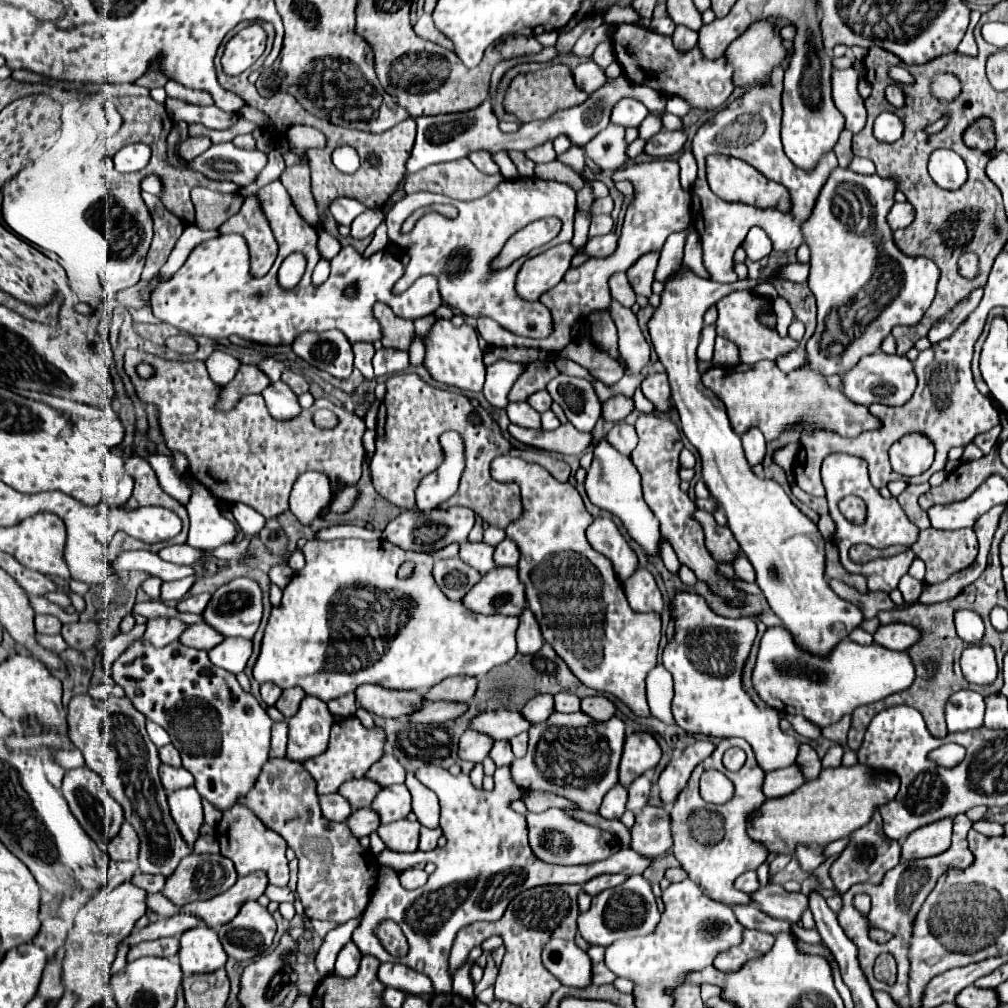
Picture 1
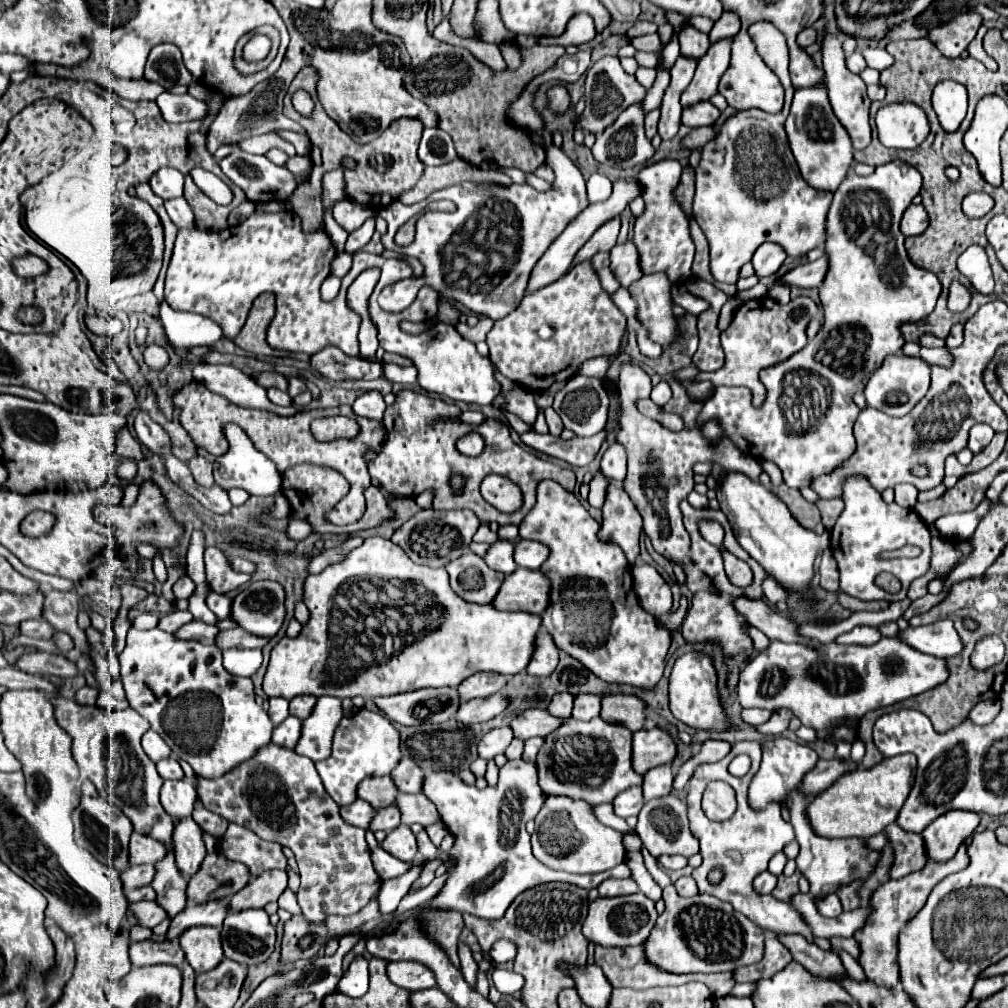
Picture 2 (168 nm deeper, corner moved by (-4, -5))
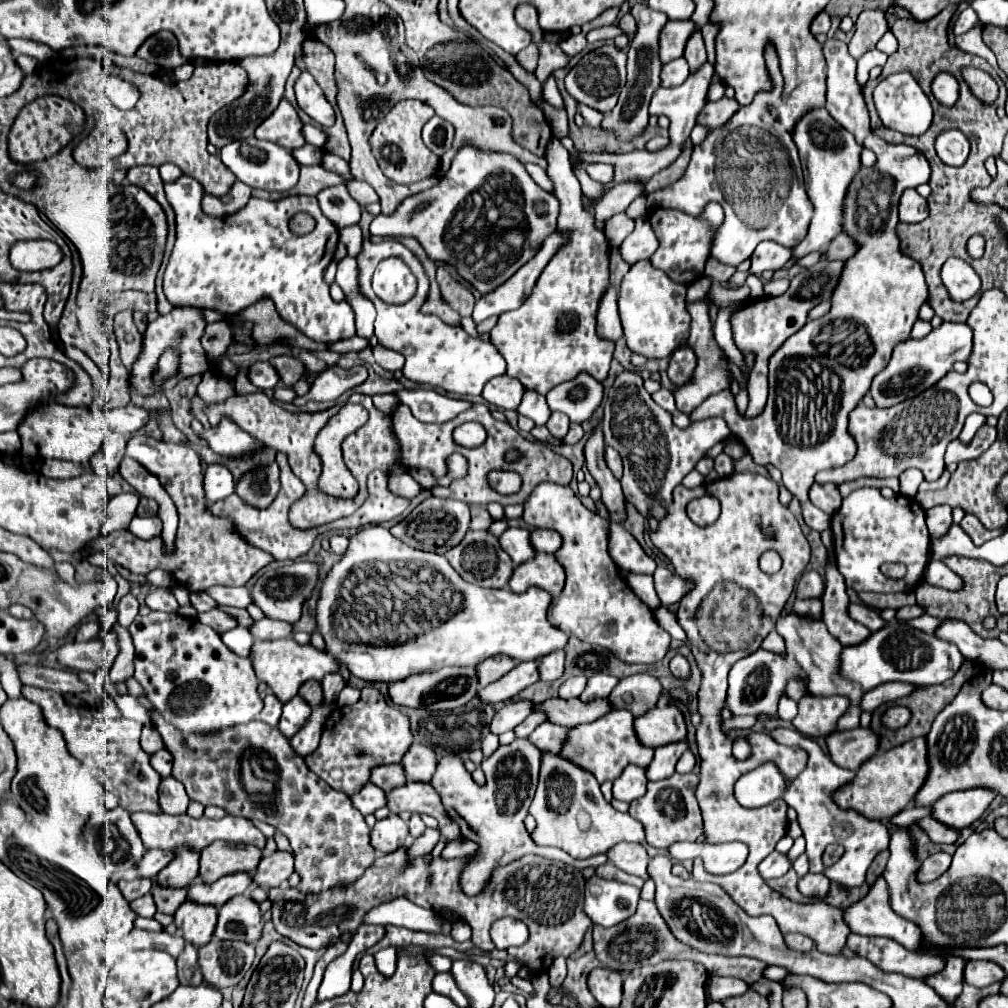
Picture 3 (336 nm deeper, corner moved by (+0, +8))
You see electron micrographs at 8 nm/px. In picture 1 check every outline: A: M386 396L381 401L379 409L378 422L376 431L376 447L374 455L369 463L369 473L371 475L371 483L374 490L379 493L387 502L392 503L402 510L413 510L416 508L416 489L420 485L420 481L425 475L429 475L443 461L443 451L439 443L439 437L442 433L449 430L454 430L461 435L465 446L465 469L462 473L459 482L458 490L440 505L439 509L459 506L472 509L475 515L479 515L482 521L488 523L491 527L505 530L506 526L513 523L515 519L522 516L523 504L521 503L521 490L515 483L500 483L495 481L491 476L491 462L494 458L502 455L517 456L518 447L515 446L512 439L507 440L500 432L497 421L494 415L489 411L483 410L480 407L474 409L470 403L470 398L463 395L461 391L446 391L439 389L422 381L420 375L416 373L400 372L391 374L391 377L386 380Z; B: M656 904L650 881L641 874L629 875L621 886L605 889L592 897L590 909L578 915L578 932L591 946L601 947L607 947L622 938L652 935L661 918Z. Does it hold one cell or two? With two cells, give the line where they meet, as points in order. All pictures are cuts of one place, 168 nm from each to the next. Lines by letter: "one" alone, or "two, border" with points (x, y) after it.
A: one
B: one

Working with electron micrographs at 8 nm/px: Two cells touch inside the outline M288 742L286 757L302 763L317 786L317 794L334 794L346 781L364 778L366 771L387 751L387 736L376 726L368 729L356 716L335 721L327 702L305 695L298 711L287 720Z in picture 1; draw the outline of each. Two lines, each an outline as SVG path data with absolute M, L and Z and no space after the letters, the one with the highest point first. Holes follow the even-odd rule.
M305 695L298 711L287 720L288 742L286 757L303 763L324 753L335 720L327 702Z
M348 716L339 721L335 721L331 727L329 743L326 751L303 761L302 766L306 768L317 786L317 794L334 794L346 781L364 778L366 771L374 763L382 758L382 754L387 751L387 736L384 730L376 726L368 729L363 726L356 716Z

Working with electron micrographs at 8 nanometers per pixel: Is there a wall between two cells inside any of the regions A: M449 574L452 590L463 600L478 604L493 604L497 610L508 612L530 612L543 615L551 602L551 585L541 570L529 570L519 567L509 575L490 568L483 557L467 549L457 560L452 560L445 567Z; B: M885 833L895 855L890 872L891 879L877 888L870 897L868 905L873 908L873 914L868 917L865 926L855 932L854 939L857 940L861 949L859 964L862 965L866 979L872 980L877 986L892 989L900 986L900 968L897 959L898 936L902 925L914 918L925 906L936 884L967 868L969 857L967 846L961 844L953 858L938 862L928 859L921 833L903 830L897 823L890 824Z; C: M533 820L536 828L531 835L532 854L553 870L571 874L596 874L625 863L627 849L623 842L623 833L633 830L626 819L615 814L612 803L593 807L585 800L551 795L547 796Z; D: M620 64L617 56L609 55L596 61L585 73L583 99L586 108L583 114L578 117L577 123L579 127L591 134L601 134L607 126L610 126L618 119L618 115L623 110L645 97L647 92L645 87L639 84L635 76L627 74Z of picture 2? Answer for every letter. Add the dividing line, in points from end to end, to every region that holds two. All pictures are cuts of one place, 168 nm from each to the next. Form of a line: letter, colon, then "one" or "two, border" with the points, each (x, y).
A: two, border (506, 575), (498, 589), (491, 603)
B: two, border (928, 859), (920, 869), (899, 878), (891, 879)
C: two, border (594, 807), (595, 817), (599, 821), (622, 833)
D: one

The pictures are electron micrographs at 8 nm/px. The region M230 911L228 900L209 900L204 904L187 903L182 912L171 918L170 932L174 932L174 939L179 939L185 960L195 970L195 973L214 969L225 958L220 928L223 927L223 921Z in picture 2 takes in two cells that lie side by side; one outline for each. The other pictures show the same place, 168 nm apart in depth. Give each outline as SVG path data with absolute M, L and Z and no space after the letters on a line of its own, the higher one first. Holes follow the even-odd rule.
M209 900L204 904L187 903L182 912L171 918L170 932L174 932L174 939L177 939L191 927L202 925L221 928L230 911L228 900Z
M197 926L182 932L178 938L185 960L195 973L206 972L218 966L224 957L219 927Z

